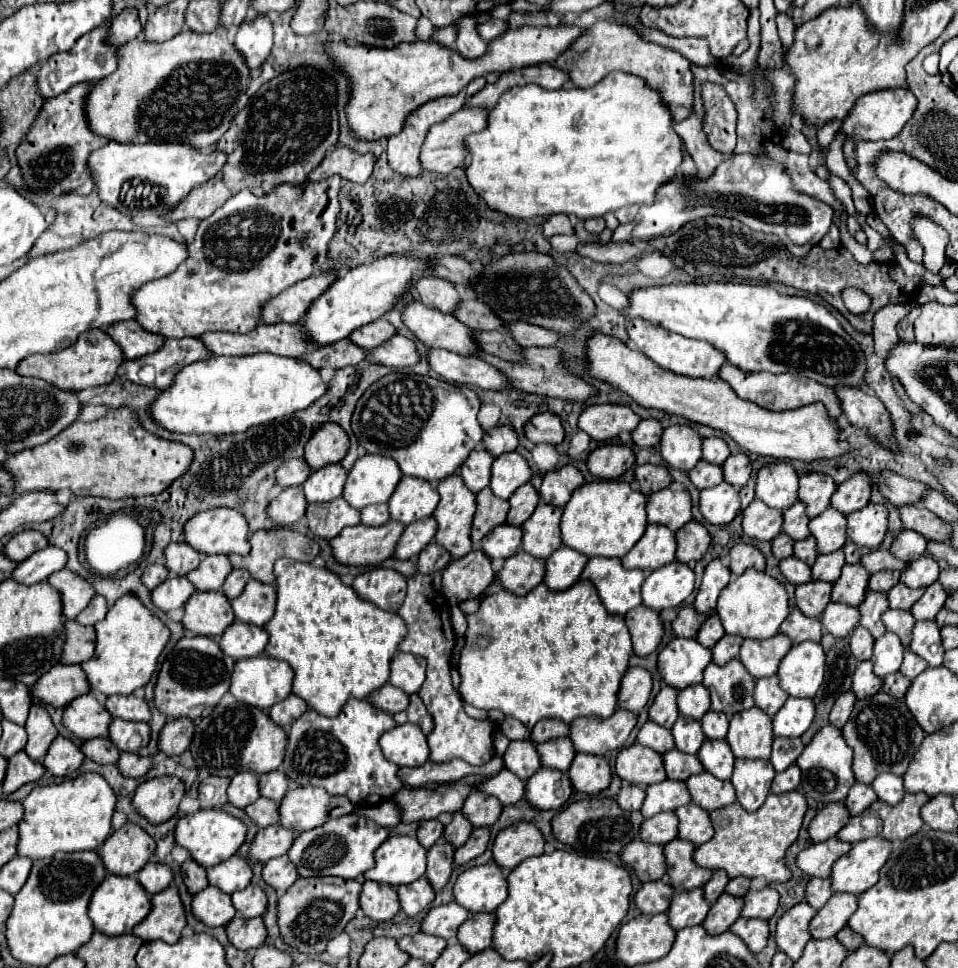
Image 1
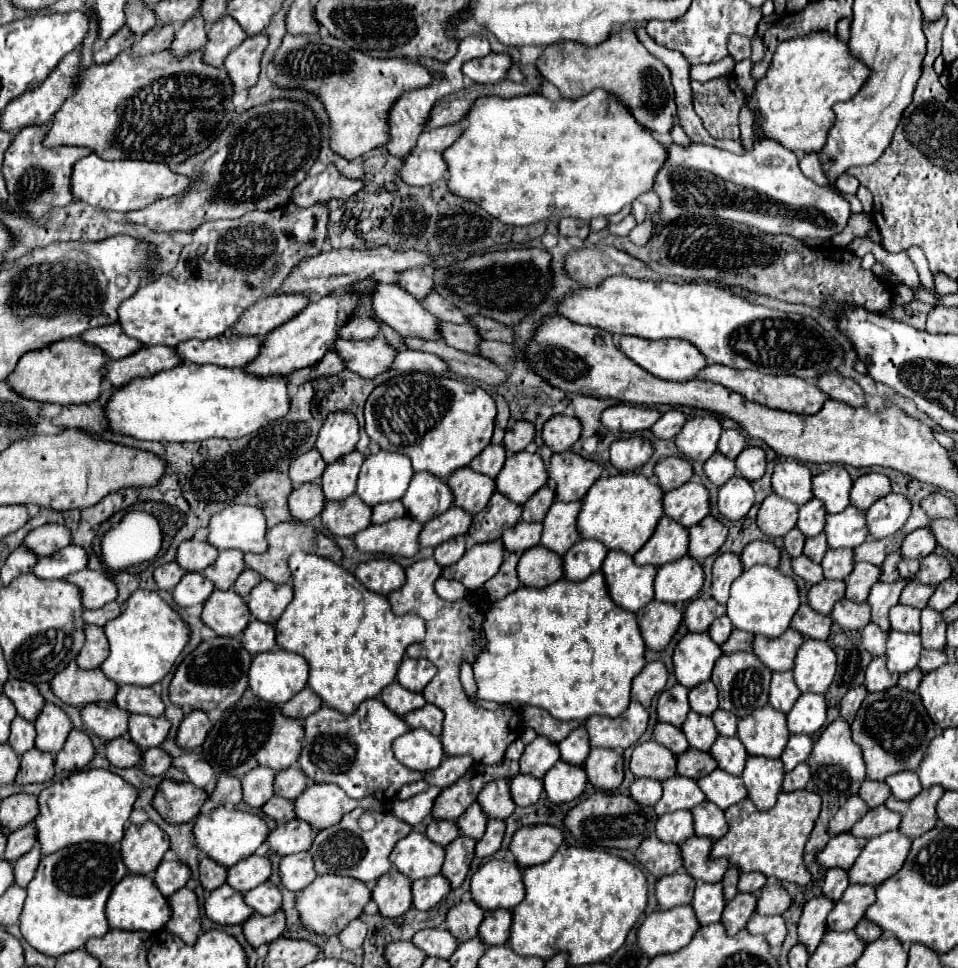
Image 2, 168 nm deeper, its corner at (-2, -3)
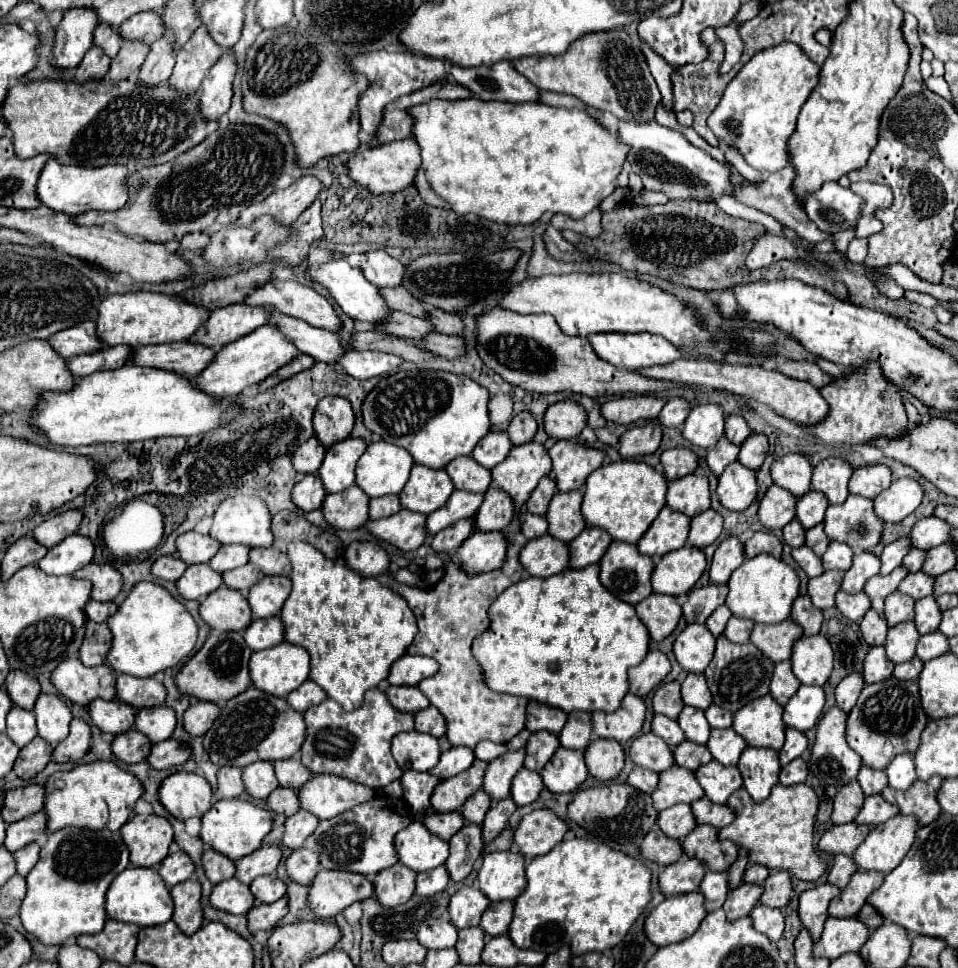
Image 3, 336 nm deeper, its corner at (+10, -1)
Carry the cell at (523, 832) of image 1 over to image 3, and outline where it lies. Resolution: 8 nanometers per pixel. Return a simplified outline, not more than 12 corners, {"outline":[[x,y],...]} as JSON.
{"outline":[[532,811],[514,831],[526,859],[562,841],[566,823],[552,811]]}

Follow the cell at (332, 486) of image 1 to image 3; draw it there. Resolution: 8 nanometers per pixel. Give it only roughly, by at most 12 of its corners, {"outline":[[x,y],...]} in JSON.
{"outline":[[334,443],[318,471],[326,493],[354,483],[354,465],[366,443]]}

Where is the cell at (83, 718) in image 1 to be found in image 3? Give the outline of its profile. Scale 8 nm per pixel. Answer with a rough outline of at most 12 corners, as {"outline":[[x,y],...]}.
{"outline":[[116,699],[88,705],[92,723],[110,735],[134,723],[134,707]]}

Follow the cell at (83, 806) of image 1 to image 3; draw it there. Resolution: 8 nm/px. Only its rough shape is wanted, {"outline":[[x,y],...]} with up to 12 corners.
{"outline":[[112,761],[46,781],[48,831],[118,831],[142,795]]}

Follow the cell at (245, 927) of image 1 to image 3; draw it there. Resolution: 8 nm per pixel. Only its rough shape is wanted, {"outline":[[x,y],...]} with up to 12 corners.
{"outline":[[286,897],[252,907],[248,931],[272,931],[288,913]]}

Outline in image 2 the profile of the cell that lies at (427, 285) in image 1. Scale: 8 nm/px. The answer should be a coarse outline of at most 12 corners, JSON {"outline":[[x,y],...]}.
{"outline":[[422,267],[398,273],[398,285],[420,299],[432,291],[432,275]]}

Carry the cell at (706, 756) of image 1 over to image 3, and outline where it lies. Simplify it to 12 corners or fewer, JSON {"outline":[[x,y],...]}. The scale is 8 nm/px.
{"outline":[[712,729],[706,747],[718,763],[736,765],[746,741],[734,729]]}

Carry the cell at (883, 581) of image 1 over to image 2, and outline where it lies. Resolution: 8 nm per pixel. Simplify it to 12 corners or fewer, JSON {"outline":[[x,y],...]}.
{"outline":[[892,553],[882,563],[880,581],[894,583],[900,579],[900,553]]}

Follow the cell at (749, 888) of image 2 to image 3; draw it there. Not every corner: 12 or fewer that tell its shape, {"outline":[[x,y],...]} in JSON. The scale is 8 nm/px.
{"outline":[[750,865],[742,881],[762,885],[768,877],[768,867]]}

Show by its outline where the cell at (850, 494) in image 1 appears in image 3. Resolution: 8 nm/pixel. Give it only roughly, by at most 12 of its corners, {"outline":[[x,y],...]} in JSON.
{"outline":[[886,465],[854,471],[850,495],[874,499],[888,489],[892,473]]}

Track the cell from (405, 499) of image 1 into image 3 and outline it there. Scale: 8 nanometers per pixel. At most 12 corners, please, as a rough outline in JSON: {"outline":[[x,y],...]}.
{"outline":[[414,465],[398,497],[428,515],[454,485],[444,469]]}

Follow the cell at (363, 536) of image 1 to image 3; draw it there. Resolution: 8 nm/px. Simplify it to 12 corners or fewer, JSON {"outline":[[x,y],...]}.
{"outline":[[402,509],[368,521],[370,535],[414,551],[426,539],[426,515]]}

